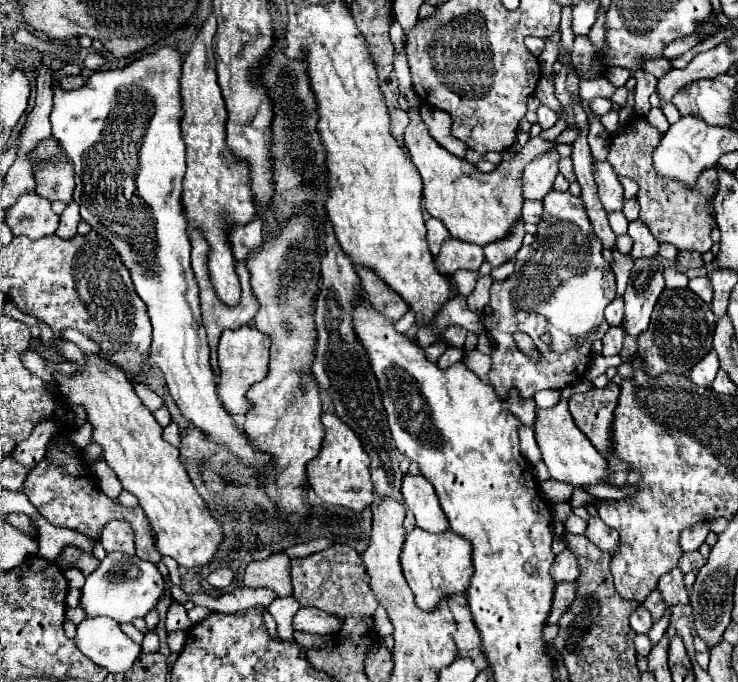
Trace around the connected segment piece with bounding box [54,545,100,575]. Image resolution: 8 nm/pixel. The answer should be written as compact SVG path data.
M66 545L60 551L60 555L54 559L54 563L62 571L66 571L68 567L78 567L84 575L90 575L90 571L94 571L94 567L98 567L100 561L96 557L92 557L90 553L82 551L80 547L76 547L76 545Z

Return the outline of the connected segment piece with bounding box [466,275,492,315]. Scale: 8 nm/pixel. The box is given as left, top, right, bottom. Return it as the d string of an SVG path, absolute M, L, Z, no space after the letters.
M490 275L480 277L480 279L478 279L478 283L476 283L476 289L474 289L474 291L472 291L472 295L466 299L466 301L468 301L470 311L474 311L476 315L480 315L480 313L484 311L484 305L486 305L486 303L488 303L488 299L490 299L490 293L488 293L490 285L492 285Z

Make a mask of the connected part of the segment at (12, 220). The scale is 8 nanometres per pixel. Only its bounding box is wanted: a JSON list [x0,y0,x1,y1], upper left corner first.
[6,193,60,239]

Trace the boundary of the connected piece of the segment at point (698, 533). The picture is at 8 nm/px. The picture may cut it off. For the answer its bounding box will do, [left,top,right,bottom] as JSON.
[682,523,710,551]

